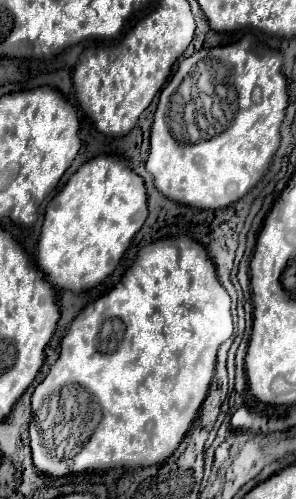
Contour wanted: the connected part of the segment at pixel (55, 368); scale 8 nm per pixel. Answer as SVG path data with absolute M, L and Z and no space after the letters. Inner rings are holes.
M174 236L168 240L156 240L148 246L144 246L138 252L138 258L134 266L122 276L122 280L102 298L96 302L90 302L70 324L66 336L60 342L60 356L52 364L48 376L42 380L42 384L36 386L32 394L32 420L30 420L30 448L32 448L32 460L34 466L50 476L66 476L72 472L86 472L86 470L112 470L112 468L142 468L142 466L154 466L164 462L180 444L180 440L190 430L194 418L198 416L198 410L208 394L210 380L214 376L216 366L216 350L218 346L232 336L234 324L230 314L230 296L224 290L224 286L218 282L216 266L212 264L208 252L188 236Z

